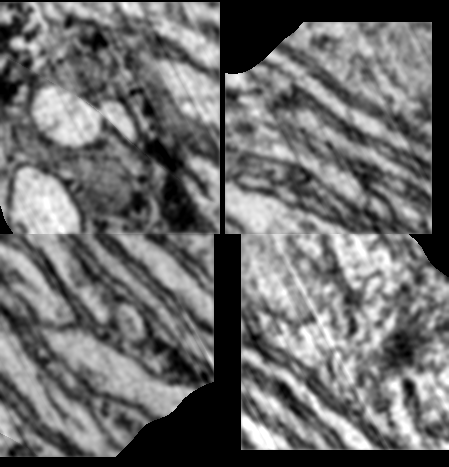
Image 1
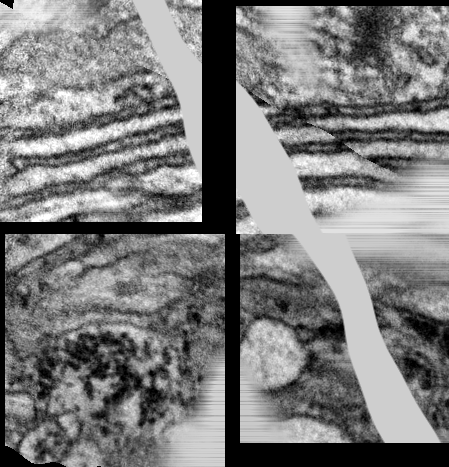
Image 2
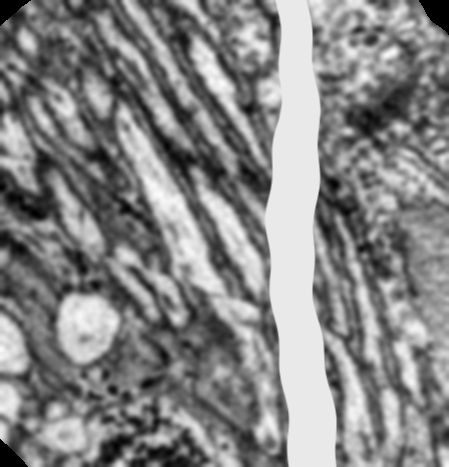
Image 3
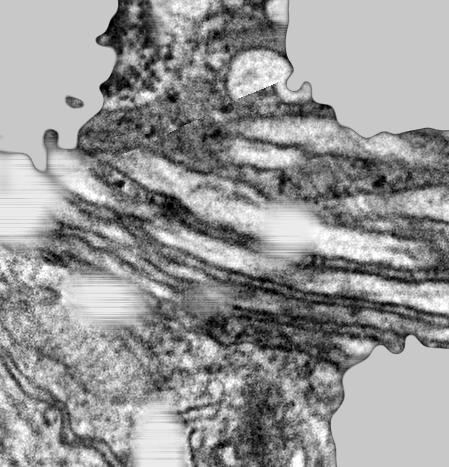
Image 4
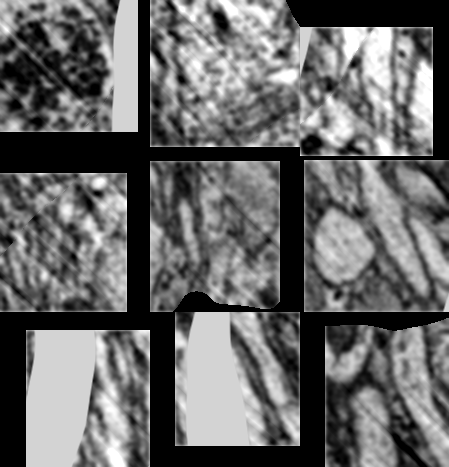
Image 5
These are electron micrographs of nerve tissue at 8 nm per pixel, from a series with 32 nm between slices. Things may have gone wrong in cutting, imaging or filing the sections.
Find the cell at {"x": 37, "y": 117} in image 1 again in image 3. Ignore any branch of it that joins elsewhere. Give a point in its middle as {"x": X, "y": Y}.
{"x": 85, "y": 326}

